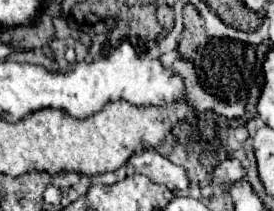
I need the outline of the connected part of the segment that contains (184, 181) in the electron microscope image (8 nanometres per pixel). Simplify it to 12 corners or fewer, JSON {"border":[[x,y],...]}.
{"border":[[156,151],[136,153],[124,167],[172,193],[190,187],[186,169]]}

